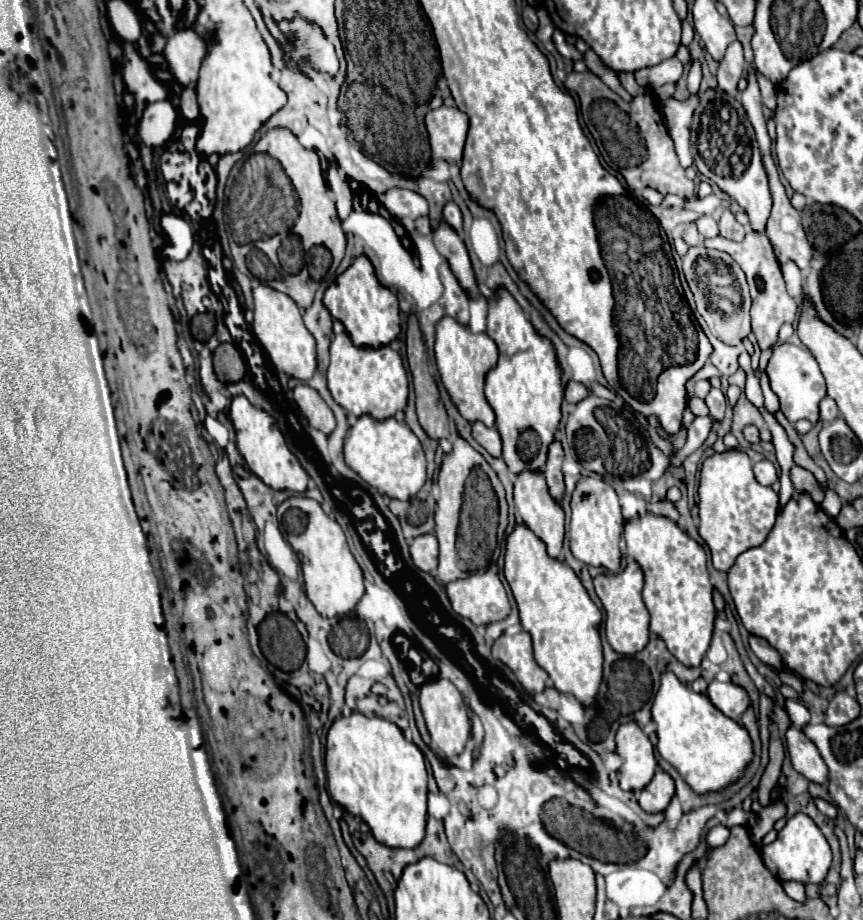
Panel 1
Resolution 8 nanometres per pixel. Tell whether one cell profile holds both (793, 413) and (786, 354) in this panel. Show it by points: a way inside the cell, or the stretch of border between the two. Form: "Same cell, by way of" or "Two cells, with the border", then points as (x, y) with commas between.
Same cell, by way of (795, 384)

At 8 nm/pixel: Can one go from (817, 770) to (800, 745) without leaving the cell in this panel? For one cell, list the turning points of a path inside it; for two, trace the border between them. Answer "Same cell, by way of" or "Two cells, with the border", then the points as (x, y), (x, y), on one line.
Same cell, by way of (816, 771)

